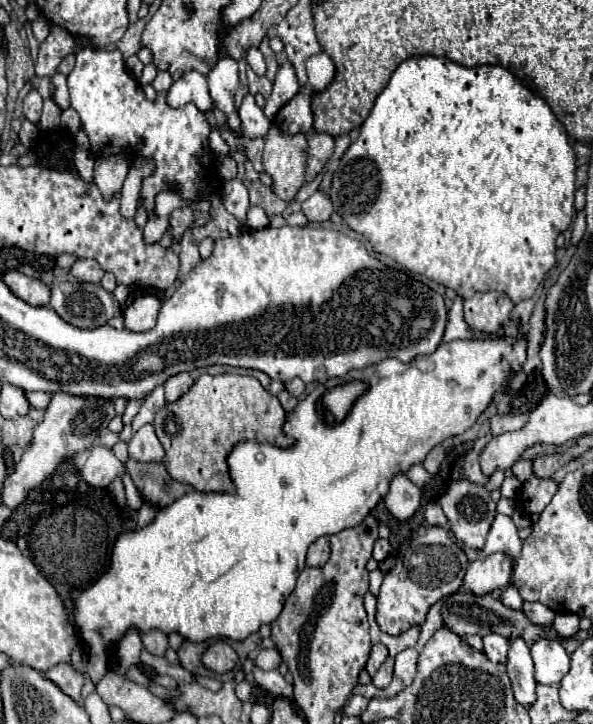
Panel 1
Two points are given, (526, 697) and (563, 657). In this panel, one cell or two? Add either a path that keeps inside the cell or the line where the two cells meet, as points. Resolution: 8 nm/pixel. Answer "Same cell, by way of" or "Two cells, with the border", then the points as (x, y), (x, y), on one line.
Two cells, with the border (530, 647), (530, 653), (534, 662), (534, 677), (538, 684)

